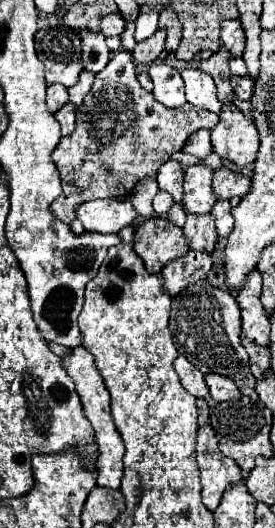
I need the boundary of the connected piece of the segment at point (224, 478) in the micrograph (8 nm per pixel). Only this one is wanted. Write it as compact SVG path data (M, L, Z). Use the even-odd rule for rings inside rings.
M209 424L201 426L197 432L197 464L201 472L203 504L213 512L219 506L223 492L231 484L243 480L243 472L231 458L219 452L217 438Z

